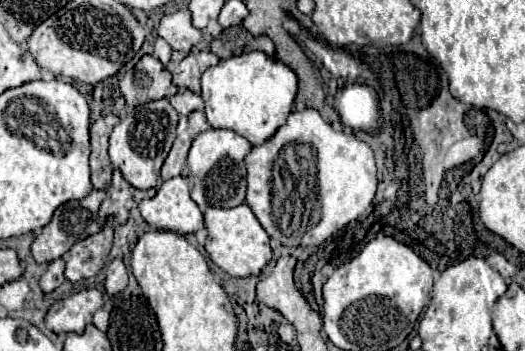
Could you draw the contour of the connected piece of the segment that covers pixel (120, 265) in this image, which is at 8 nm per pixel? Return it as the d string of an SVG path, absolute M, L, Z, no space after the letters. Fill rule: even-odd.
M116 257L116 259L106 267L106 283L104 283L106 293L108 293L108 295L120 293L126 285L128 285L126 265L124 265L122 257Z

